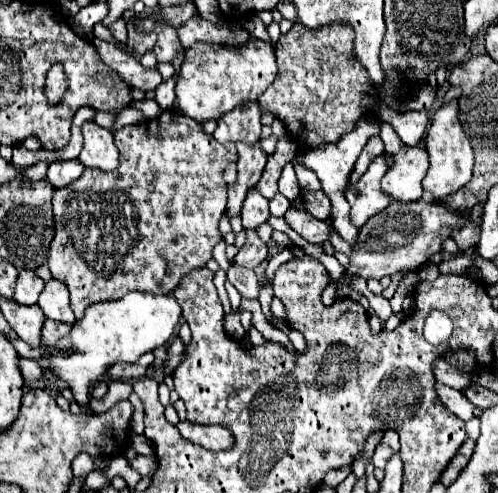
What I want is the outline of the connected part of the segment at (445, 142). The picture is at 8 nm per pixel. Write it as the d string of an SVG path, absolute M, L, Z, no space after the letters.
M457 99L445 103L435 115L425 135L425 149L429 153L429 171L423 179L423 189L431 193L433 197L447 197L455 191L459 191L463 185L471 181L473 175L473 149L471 143L459 123L459 105Z

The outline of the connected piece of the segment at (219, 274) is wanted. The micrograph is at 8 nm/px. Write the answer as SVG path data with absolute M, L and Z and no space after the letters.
M218 270L214 273L214 285L217 288L219 298L221 299L225 315L229 314L231 312L231 304L225 289L225 282L226 282L226 271Z

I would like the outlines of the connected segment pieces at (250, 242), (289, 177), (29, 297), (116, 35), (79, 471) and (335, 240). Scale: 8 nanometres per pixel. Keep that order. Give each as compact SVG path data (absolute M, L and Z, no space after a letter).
M247 229L247 241L245 245L239 249L237 257L235 257L235 265L247 267L247 269L255 269L259 263L263 263L269 255L267 245L259 239L255 229Z
M289 163L289 165L283 169L283 173L281 173L279 193L289 199L291 207L297 205L297 201L301 201L301 199L299 199L301 187L299 187L299 183L297 183L297 179L295 179L295 171L293 171L293 165L291 165L291 163Z
M21 271L13 299L19 305L35 305L39 291L43 291L43 285L43 279L39 279L35 271Z
M121 19L121 21L115 21L111 27L109 27L109 31L111 31L111 35L113 35L113 39L117 41L117 43L125 43L127 41L127 27L125 27L125 21Z
M81 453L79 457L75 457L73 475L75 477L85 477L87 473L91 473L91 457L87 457L87 453Z
M335 230L330 232L330 242L336 251L342 252L348 257L351 255L352 247L341 239Z

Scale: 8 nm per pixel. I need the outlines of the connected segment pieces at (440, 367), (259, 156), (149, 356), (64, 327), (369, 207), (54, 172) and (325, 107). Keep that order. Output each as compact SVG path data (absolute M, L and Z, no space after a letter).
M437 359L435 363L433 363L433 375L435 375L435 379L439 381L439 383L443 383L443 385L449 385L449 387L453 387L453 389L465 389L465 387L469 387L473 381L471 381L471 375L469 373L463 373L463 371L459 371L459 369L455 369L455 367L451 367L445 359Z
M259 143L249 147L249 145L237 145L239 149L239 161L237 161L237 181L233 185L229 185L229 201L227 201L227 217L237 217L241 213L241 205L247 197L247 193L251 189L257 187L257 181L265 169L265 163L267 163L267 155L261 151Z
M145 353L135 365L113 365L109 369L109 377L117 381L137 381L147 375L147 369L153 363L153 353Z
M45 319L43 329L41 329L41 345L47 349L51 345L55 345L61 337L65 337L71 331L71 325L67 323L55 323L51 319Z
M379 155L373 159L369 165L367 173L357 181L355 189L351 187L347 191L347 201L351 205L351 223L355 227L363 227L369 217L379 213L383 207L389 205L389 197L383 195L381 191L381 179L383 173L387 173L387 163L385 157Z
M79 159L73 161L61 161L61 163L51 163L49 171L47 171L47 181L53 187L67 187L69 183L73 183L75 179L81 177L81 173L85 171L83 163Z
M293 23L287 35L281 35L275 43L275 55L279 73L273 85L257 99L261 113L273 113L283 125L291 141L305 149L317 149L329 143L337 143L345 133L353 131L357 121L371 117L379 107L379 91L371 85L367 73L363 73L363 65L355 61L355 47L353 47L355 31L347 23L325 25L319 31L307 29L303 23Z

